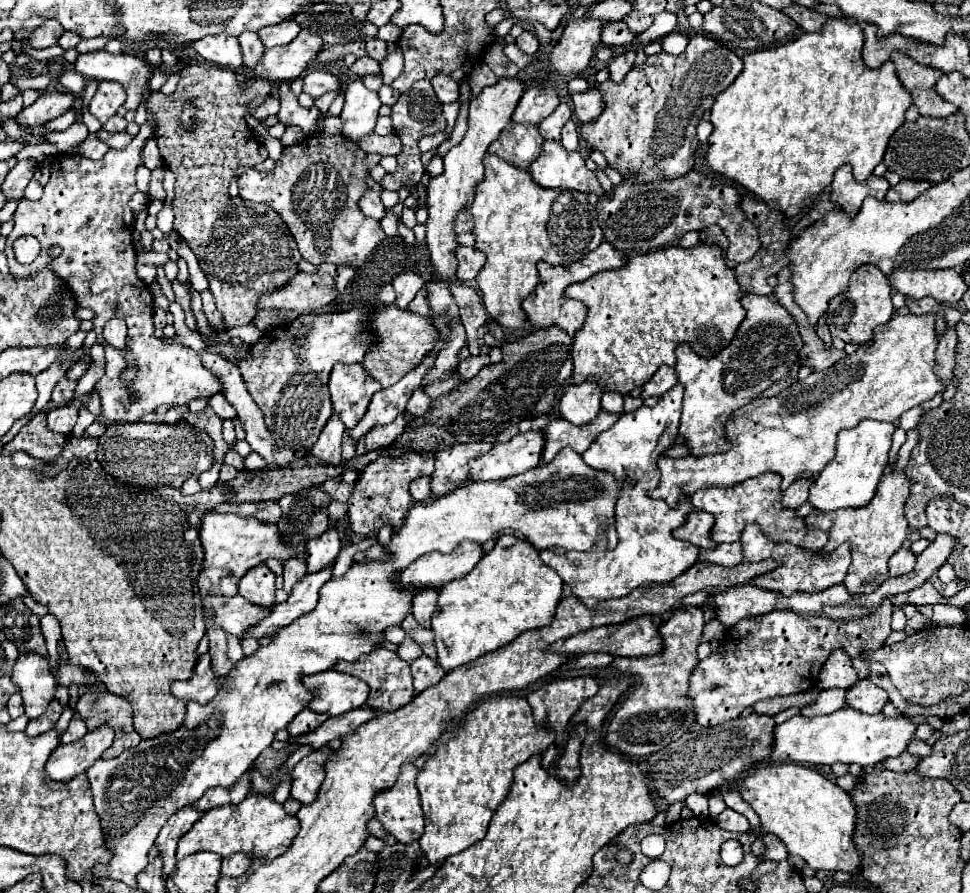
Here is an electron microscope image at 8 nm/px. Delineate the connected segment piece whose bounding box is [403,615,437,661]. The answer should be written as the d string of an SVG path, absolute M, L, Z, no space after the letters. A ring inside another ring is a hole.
M411 615L403 621L403 629L405 629L405 633L423 649L423 653L427 655L427 657L431 657L433 661L435 661L435 641L433 641L433 631L431 629L425 629L425 627L421 627Z

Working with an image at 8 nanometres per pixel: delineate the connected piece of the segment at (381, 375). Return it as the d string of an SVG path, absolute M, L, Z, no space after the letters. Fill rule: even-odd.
M395 305L377 307L377 311L371 315L371 325L377 333L377 343L371 347L371 351L363 359L363 367L371 377L375 377L383 387L391 387L397 381L401 381L411 369L415 369L435 347L439 339L439 331L431 323L429 317L397 309Z

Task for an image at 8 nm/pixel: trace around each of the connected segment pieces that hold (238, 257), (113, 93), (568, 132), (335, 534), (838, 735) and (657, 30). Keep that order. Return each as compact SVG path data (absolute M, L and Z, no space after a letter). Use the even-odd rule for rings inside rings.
M197 63L181 71L181 81L173 95L151 91L145 101L149 115L159 115L155 139L165 165L177 177L173 199L175 231L197 255L227 327L249 325L259 297L285 287L299 271L297 263L301 261L291 231L271 207L227 195L227 185L240 167L254 167L267 159L267 149L253 135L245 113L255 97L269 93L271 83L267 79L247 77L247 89L241 89L235 71ZM185 103L195 103L197 109L189 129L179 119Z
M99 81L97 93L89 103L89 111L101 121L105 123L109 117L113 117L117 113L117 109L125 103L127 93L123 91L123 85L115 83L115 81Z
M567 121L563 127L563 135L561 135L561 143L565 149L575 151L579 147L579 135L577 135L577 125L575 121Z
M327 529L323 535L313 537L307 541L307 573L315 573L319 569L325 569L335 561L335 557L341 551L341 537L337 529Z
M843 707L831 715L821 717L791 717L789 721L775 725L775 745L771 761L793 761L803 765L833 765L833 763L857 763L861 767L881 763L887 757L899 757L907 751L907 745L915 739L917 725L909 715L887 717L883 713L863 715Z
M659 13L653 21L653 25L639 33L635 41L643 41L643 43L649 43L649 41L655 41L655 39L661 39L665 35L669 35L673 29L677 27L677 15L675 13Z

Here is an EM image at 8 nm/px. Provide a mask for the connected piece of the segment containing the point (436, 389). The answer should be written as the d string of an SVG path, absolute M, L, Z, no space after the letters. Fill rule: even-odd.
M455 373L451 379L445 379L443 383L433 383L431 387L425 387L425 393L427 393L431 399L449 395L449 393L451 393L451 387L455 387L457 383L461 383L461 381L459 381L459 377L457 377L457 373Z

